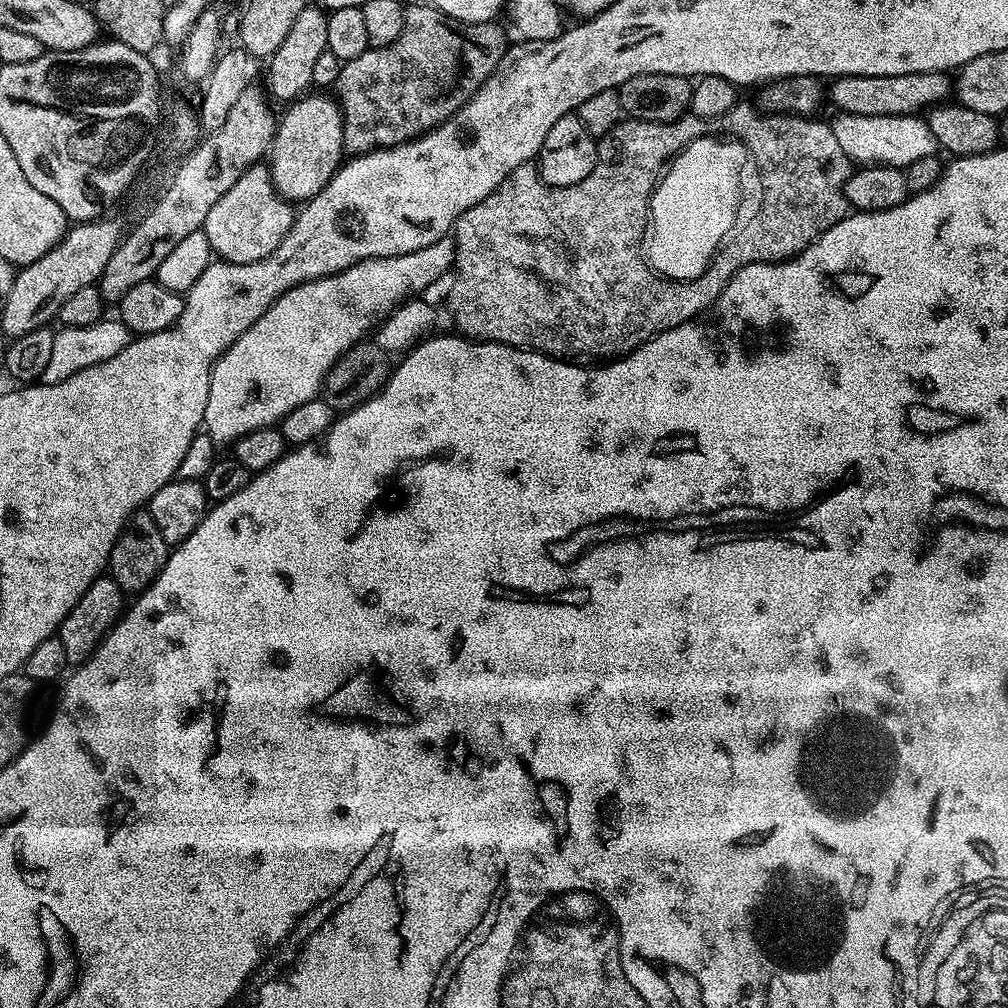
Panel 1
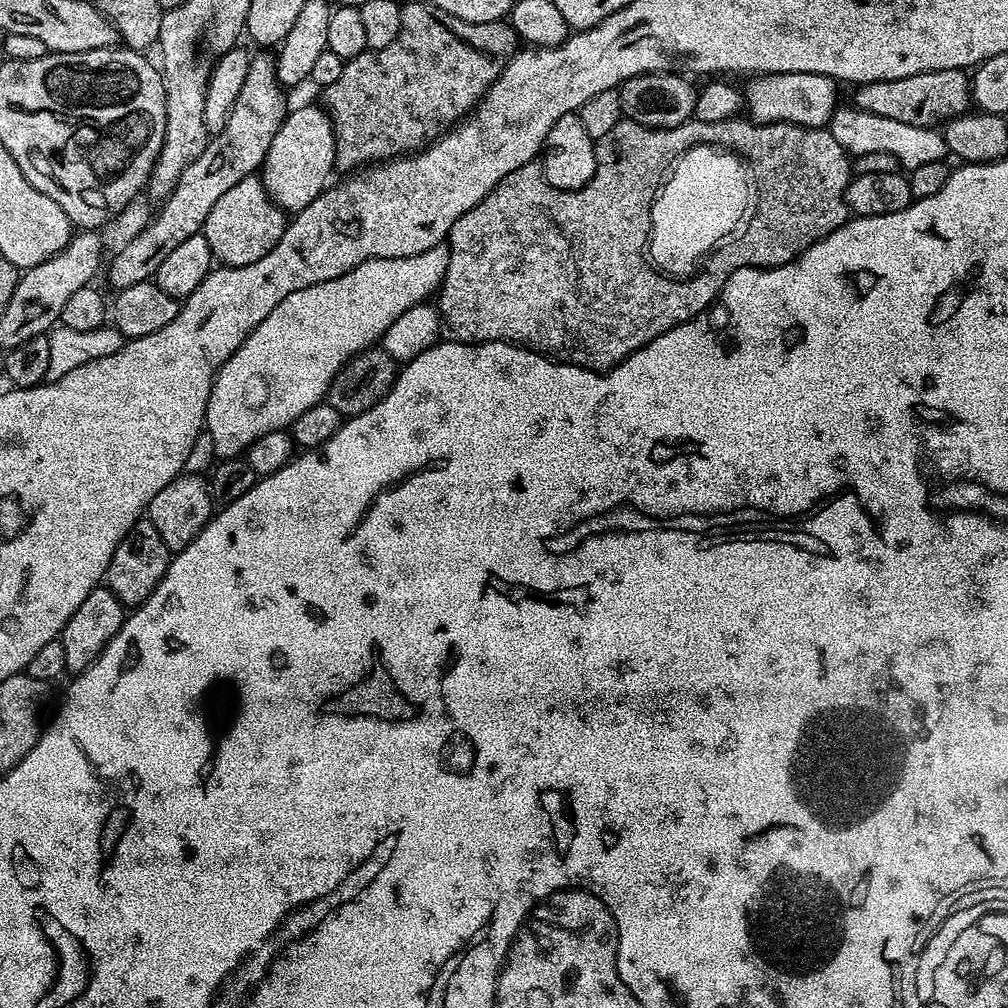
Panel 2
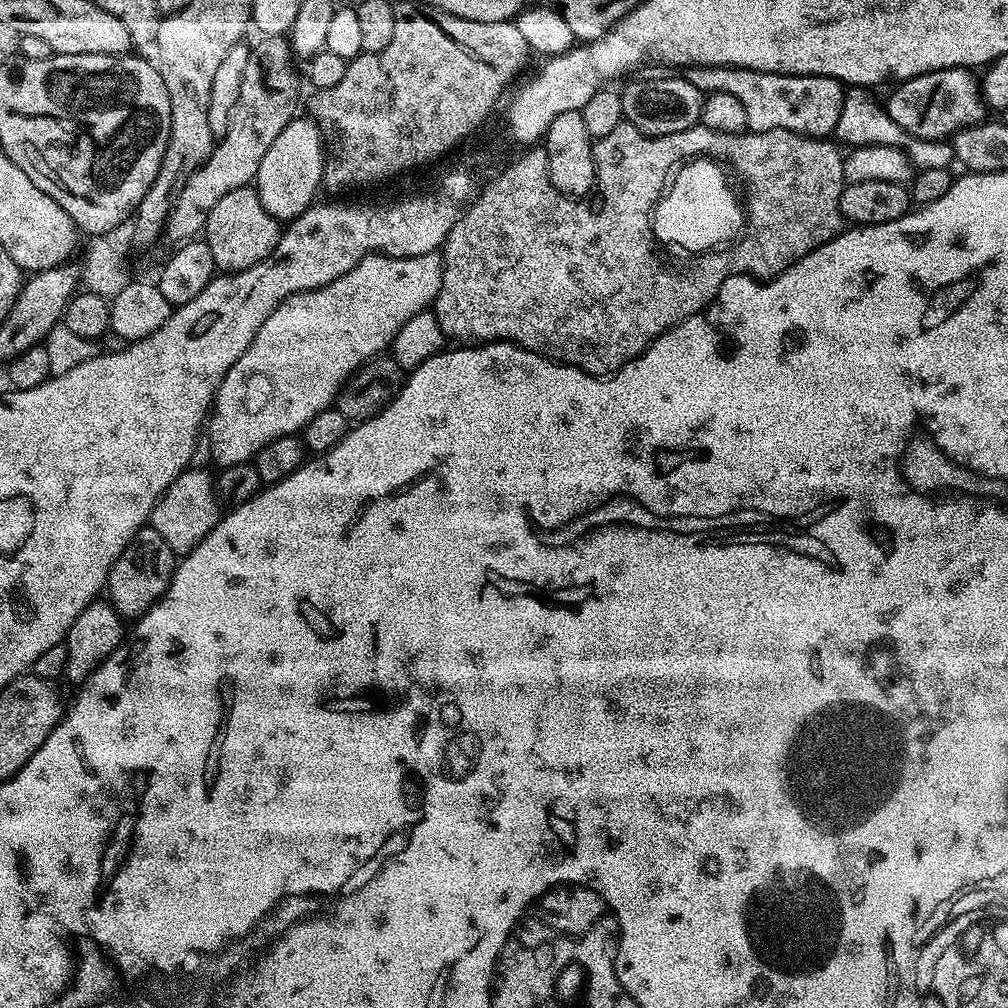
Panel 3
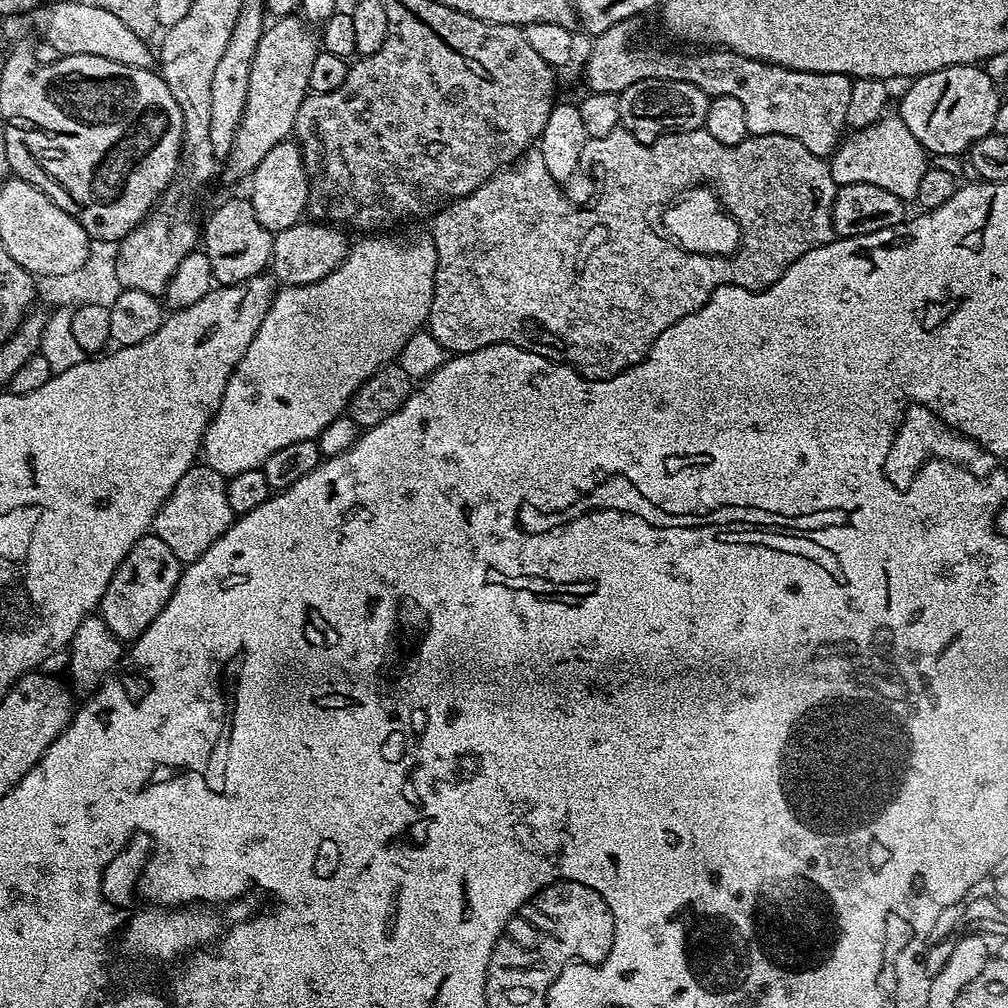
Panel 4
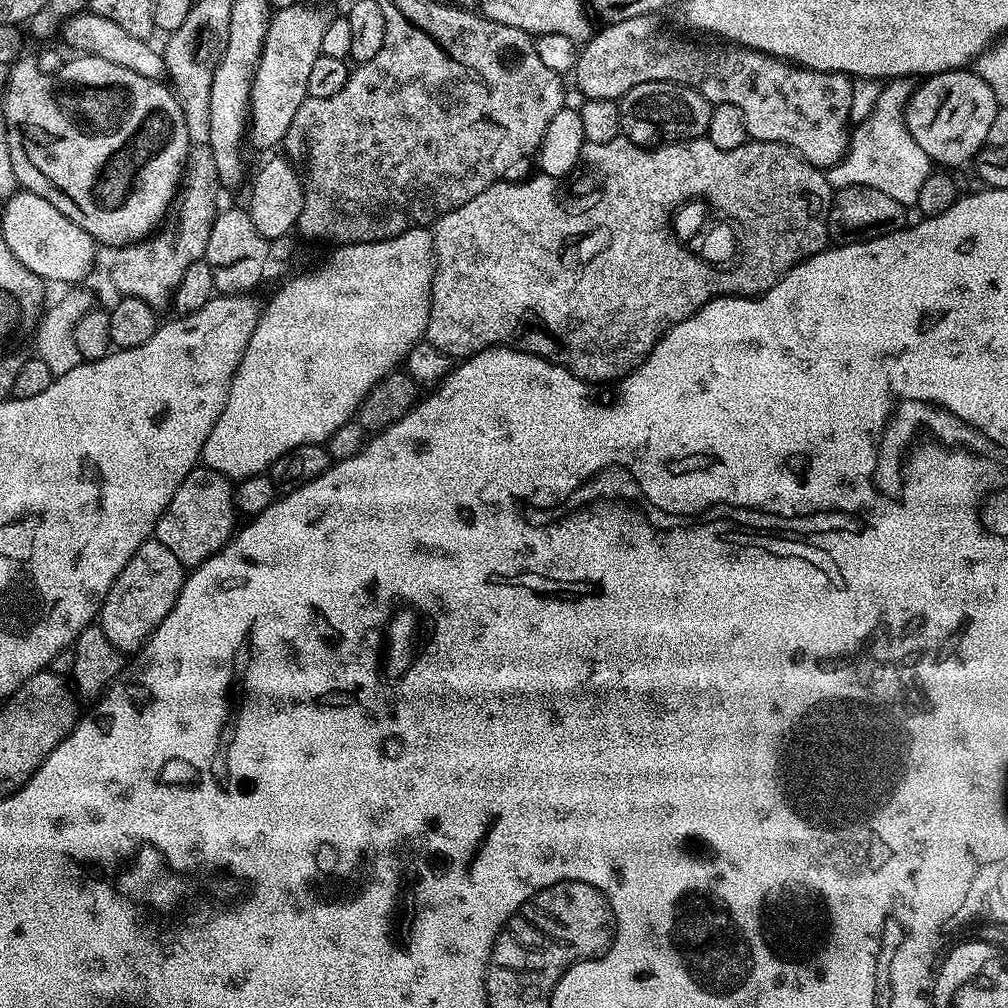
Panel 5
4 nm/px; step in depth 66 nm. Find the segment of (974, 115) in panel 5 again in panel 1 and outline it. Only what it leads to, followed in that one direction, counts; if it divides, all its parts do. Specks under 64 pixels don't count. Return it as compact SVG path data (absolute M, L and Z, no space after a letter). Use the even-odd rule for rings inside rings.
M919 72L897 76L850 76L837 77L831 84L830 98L836 110L846 114L863 116L911 116L920 114L933 104L941 103L949 95L950 80L942 72Z

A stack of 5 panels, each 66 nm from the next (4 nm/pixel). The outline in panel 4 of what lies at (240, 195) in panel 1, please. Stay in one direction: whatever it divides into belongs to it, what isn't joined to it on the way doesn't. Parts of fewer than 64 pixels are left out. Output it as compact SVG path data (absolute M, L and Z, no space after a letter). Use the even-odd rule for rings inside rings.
M251 199L228 200L225 204L218 205L209 214L208 221L206 219L203 221L202 250L206 254L206 258L210 258L212 278L217 285L245 284L250 278L261 275L267 269L264 268L267 264L269 267L270 261L274 256L274 233L266 230L266 226L262 226L262 222L258 222Z

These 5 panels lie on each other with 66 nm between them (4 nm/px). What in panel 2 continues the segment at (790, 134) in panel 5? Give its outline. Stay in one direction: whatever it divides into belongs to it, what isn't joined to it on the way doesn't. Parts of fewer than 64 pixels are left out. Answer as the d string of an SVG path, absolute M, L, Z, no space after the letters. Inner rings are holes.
M756 74L751 77L748 85L743 85L746 112L757 124L797 124L807 128L822 128L831 122L838 107L836 101L837 81L822 74L772 74L766 76Z

